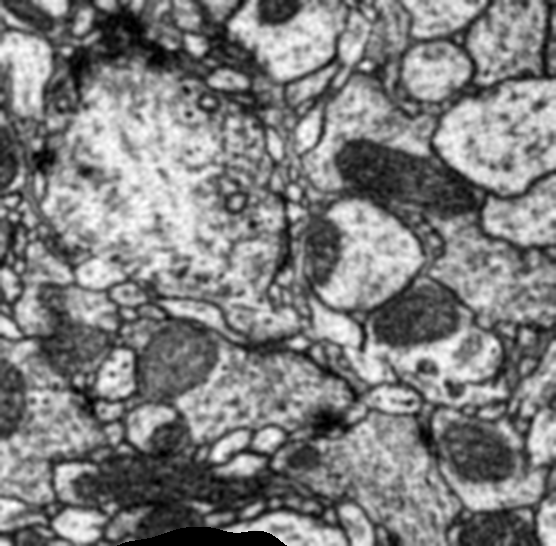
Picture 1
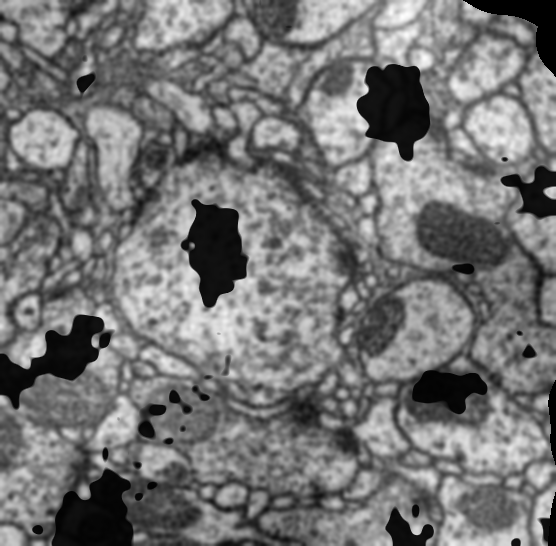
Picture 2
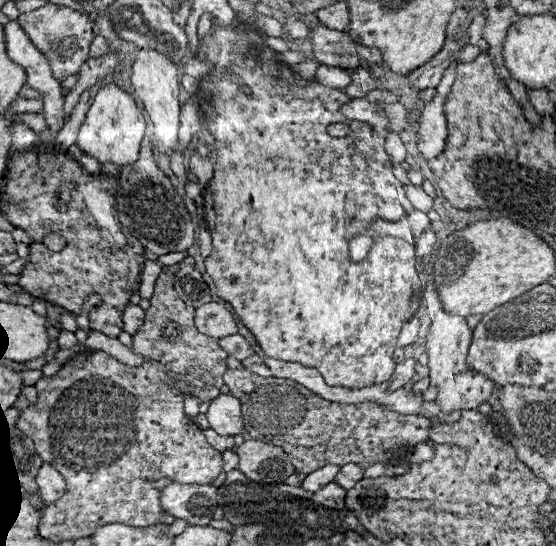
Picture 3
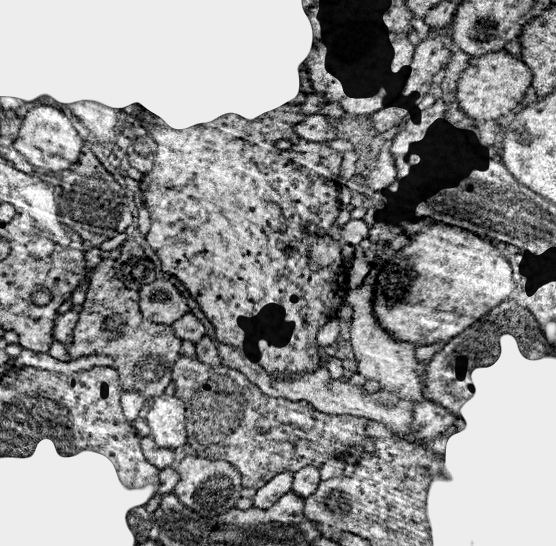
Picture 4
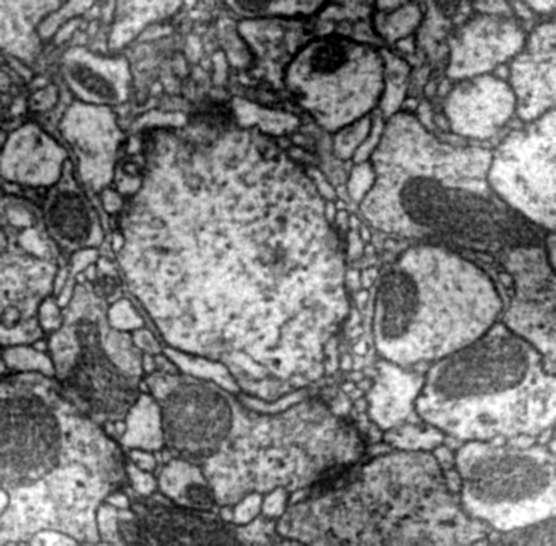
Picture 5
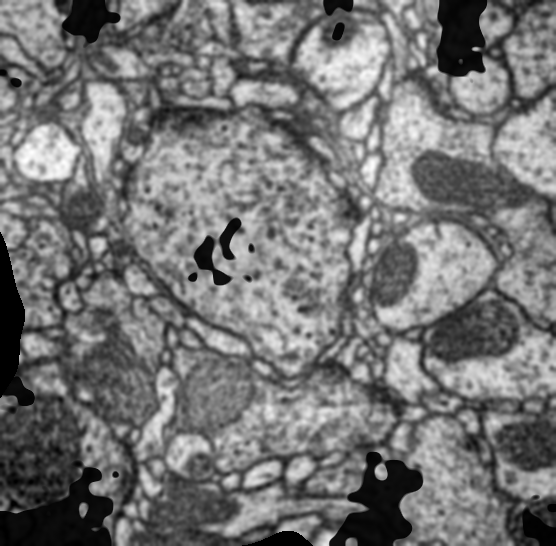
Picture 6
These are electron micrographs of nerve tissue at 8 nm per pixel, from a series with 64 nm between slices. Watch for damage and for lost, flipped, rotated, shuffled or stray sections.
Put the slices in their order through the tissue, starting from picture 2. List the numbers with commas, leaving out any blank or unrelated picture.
2, 6, 5, 1, 3, 4

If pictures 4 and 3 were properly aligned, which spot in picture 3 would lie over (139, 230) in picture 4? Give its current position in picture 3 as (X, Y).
(202, 253)

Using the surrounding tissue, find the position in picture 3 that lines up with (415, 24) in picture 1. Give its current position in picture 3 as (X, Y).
(518, 3)

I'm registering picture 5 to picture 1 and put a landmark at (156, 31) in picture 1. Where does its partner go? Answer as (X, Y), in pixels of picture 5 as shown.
(217, 78)

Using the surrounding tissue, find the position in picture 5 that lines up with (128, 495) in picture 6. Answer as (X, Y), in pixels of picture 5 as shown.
(114, 485)

